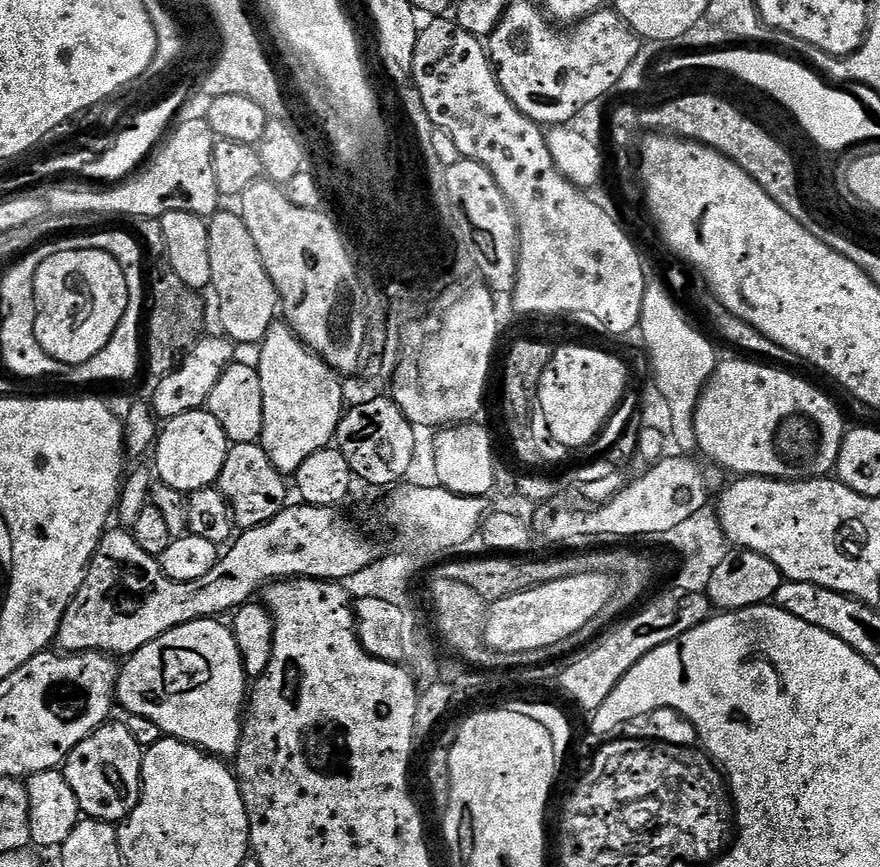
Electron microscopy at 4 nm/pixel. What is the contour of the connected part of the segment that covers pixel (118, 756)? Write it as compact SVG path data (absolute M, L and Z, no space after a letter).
M109 722L96 728L68 755L62 765L66 782L80 803L81 813L93 820L122 822L140 800L140 771L144 753L127 723Z

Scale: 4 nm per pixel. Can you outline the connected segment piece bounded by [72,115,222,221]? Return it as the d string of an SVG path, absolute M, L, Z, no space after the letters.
M203 115L182 120L171 129L170 135L159 145L155 155L127 180L117 183L115 186L101 187L104 188L101 192L91 192L84 186L73 187L72 190L76 193L76 196L72 196L72 208L112 208L112 211L108 214L112 218L145 216L148 220L153 219L152 221L166 214L174 214L174 210L182 210L186 214L205 218L215 216L222 208L218 178L214 178L214 146L218 137L213 134L212 128Z

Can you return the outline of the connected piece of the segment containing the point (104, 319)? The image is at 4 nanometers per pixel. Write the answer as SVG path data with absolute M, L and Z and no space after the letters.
M100 246L86 250L66 250L46 258L46 262L38 266L38 274L34 278L34 294L37 307L34 334L38 338L38 346L60 366L78 365L94 358L110 342L115 327L127 311L126 274L112 253Z

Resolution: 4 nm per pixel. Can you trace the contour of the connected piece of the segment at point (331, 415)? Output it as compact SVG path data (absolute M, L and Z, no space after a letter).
M287 323L273 324L259 345L258 351L260 351L260 364L255 365L255 370L262 382L262 434L258 442L266 450L270 462L274 462L278 471L295 474L302 466L302 462L310 458L310 454L329 447L335 441L339 422L346 411L342 380L325 360L301 342Z

